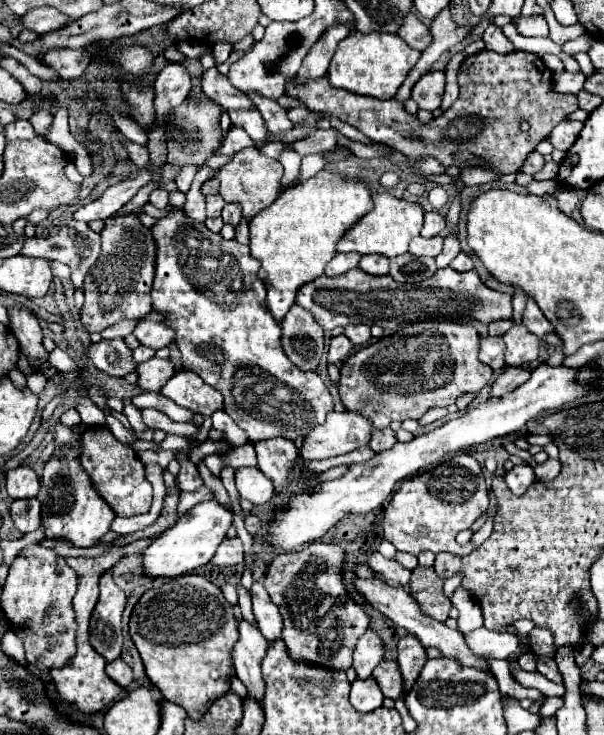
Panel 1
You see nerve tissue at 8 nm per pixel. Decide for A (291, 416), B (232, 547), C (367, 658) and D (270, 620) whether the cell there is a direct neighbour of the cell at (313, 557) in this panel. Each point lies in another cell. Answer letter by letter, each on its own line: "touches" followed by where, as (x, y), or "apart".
A: apart
B: apart
C: touches (355, 646)
D: touches (275, 605)

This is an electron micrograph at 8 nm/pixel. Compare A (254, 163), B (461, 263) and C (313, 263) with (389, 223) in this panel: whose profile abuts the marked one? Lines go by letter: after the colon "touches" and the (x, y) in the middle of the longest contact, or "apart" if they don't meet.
A: apart
B: apart
C: touches (356, 223)

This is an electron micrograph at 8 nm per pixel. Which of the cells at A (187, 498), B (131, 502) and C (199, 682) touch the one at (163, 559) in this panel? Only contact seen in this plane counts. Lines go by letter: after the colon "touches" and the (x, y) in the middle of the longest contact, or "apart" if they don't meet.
A: touches (193, 507)
B: apart
C: touches (180, 575)

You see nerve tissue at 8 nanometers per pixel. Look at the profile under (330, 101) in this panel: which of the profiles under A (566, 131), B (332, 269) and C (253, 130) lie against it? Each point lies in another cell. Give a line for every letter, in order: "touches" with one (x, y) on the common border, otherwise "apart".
A: touches (555, 126)
B: apart
C: apart

